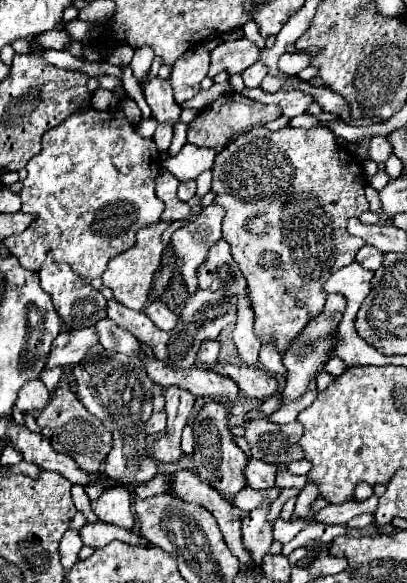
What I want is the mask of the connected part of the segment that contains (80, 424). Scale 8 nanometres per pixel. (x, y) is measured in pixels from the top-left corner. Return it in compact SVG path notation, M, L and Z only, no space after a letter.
M62 381L58 385L50 403L44 407L36 421L42 429L52 431L50 441L58 453L70 455L78 463L78 467L88 473L100 471L100 463L112 451L112 433L108 433L108 429L104 429L100 421L96 421L96 417L92 417L92 413L88 413L88 409L80 405L80 399L76 397L76 393L72 393L72 385L68 381Z

